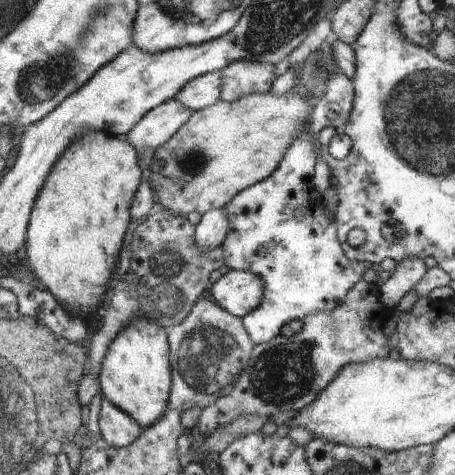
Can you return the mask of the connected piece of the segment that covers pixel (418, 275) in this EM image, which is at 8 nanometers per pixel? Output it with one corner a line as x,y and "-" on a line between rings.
420,258
396,262
393,274
380,286
379,300
384,306
395,309
400,300
422,280
426,271
427,267

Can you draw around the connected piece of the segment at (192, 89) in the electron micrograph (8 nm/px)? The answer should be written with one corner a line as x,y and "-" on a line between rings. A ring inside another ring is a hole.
220,71
200,76
192,80
177,96
177,99
192,110
200,111
206,107
214,106
222,100
224,94
224,80

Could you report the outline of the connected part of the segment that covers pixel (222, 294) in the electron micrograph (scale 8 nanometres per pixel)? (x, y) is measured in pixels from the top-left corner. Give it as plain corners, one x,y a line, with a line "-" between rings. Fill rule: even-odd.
238,269
224,270
223,277
213,287
216,300
240,319
263,302
263,293
259,276

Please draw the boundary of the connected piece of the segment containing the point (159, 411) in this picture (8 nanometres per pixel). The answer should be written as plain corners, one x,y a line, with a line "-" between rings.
138,318
120,332
112,342
100,380
105,394
124,412
128,412
140,426
148,430
158,420
163,420
170,410
173,388
173,366
171,363
171,338
168,328
148,318

